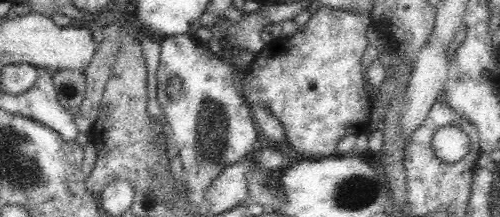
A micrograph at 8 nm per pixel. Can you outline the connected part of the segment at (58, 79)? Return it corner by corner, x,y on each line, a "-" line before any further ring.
73,69
54,71
52,79
61,106
73,115
86,95
84,73

